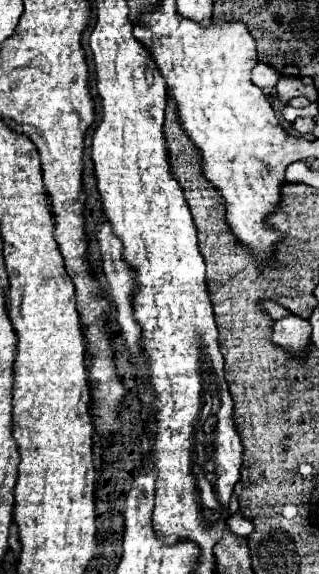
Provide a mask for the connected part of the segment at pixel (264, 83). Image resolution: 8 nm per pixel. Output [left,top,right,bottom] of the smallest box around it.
[251,62,279,88]

